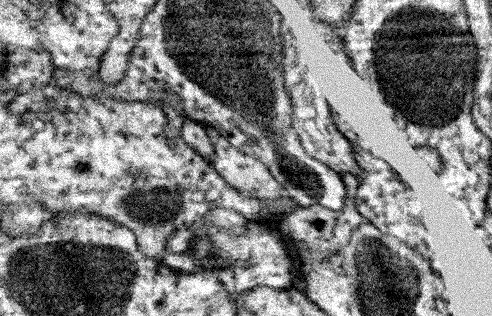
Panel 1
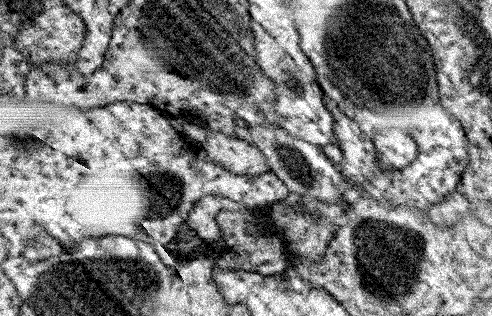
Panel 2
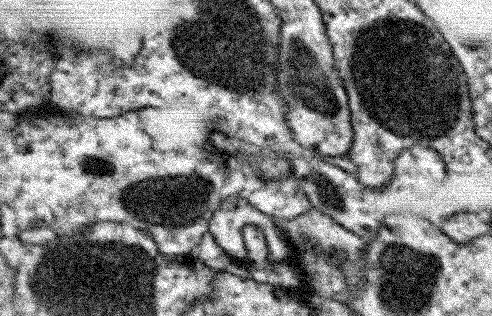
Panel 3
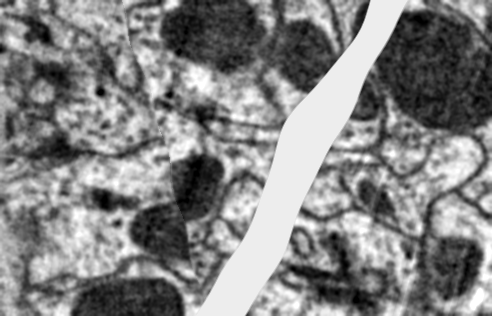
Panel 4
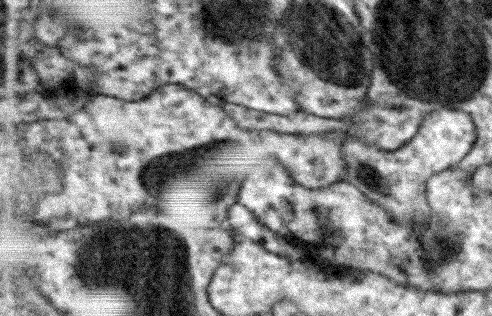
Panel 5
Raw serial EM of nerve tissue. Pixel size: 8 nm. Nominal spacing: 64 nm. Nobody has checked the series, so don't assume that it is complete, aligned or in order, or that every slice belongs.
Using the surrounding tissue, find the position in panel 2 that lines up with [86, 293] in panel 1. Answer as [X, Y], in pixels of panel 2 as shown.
[106, 307]

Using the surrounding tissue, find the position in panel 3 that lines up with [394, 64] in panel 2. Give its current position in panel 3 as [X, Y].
[420, 86]

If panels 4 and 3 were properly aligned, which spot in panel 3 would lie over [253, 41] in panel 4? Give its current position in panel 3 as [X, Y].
[254, 52]

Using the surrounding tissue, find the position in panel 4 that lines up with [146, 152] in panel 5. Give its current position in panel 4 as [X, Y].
[133, 205]

